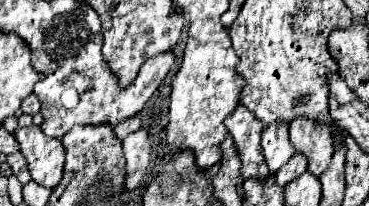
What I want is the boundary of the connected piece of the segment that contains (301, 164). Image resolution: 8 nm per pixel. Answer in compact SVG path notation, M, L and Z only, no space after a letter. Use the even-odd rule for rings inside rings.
M295 153L277 173L275 173L275 181L279 185L287 185L291 183L295 177L299 177L301 173L307 171L307 157L303 153Z

